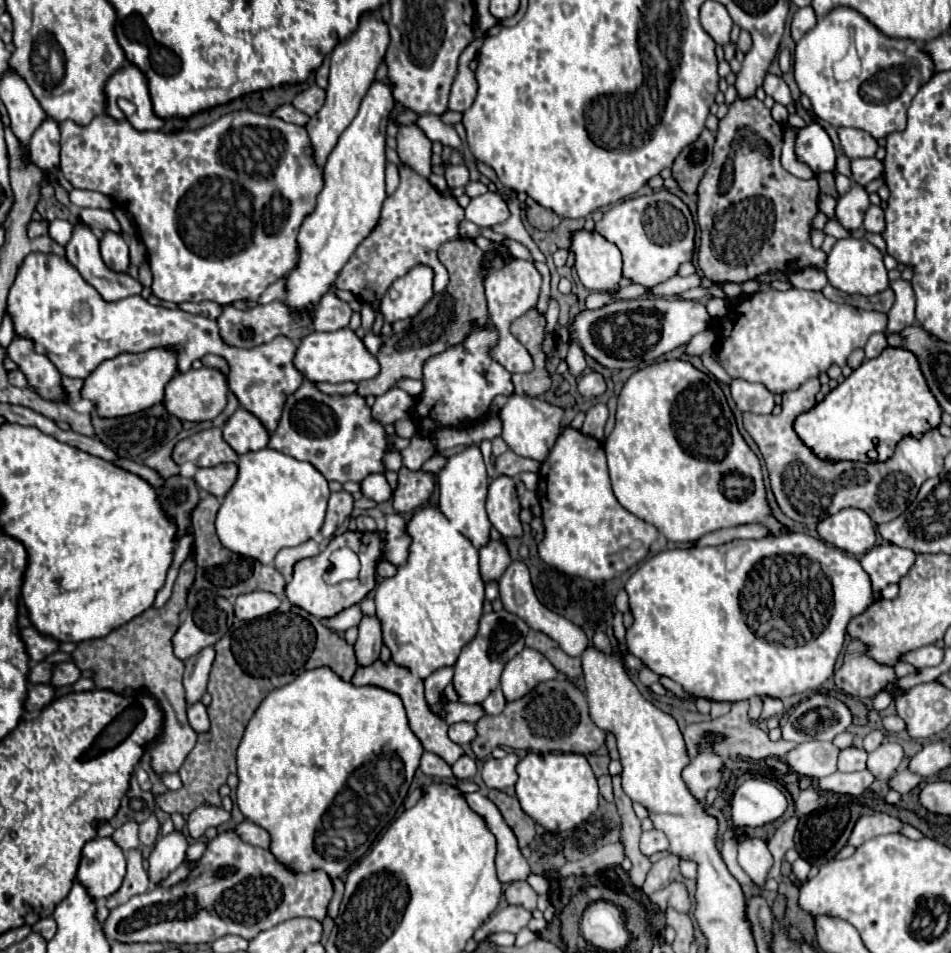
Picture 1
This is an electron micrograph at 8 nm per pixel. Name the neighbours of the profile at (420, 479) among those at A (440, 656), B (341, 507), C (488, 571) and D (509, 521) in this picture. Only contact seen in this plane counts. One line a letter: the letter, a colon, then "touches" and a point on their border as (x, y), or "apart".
A: touches (419, 506)
B: apart
C: apart
D: apart

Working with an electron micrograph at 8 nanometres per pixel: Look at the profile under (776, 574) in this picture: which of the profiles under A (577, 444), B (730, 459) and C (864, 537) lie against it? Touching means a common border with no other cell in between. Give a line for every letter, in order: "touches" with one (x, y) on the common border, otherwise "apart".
A: touches (643, 560)
B: touches (684, 544)
C: touches (836, 547)

